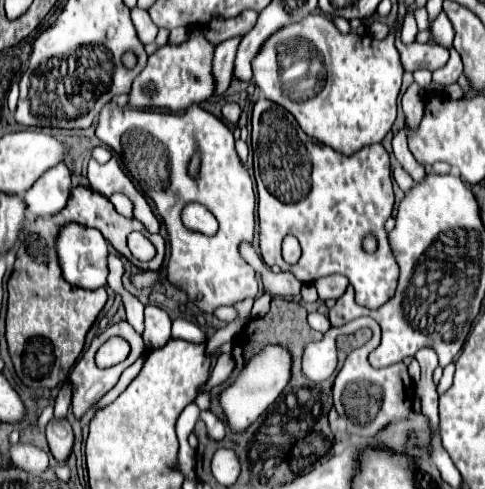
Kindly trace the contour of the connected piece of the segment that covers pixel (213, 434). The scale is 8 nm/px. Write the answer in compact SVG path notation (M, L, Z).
M202 411L200 413L200 419L206 423L206 429L208 429L208 437L212 441L222 441L224 433L226 433L226 423L222 419L218 419L216 415L212 415L210 411Z

